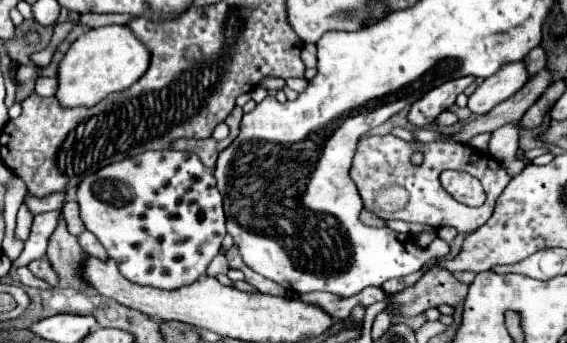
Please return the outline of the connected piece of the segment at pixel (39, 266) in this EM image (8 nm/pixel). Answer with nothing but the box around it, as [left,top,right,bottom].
[27,257,59,287]

